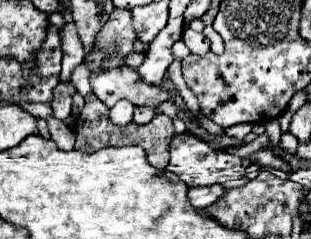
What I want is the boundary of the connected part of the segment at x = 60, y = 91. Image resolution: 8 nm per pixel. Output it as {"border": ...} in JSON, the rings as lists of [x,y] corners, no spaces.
{"border":[[[59,82],[55,86],[55,92],[53,92],[53,102],[51,102],[51,108],[53,108],[53,114],[55,118],[59,120],[65,120],[69,116],[69,106],[71,106],[71,96],[75,92],[75,86],[73,82]]]}

